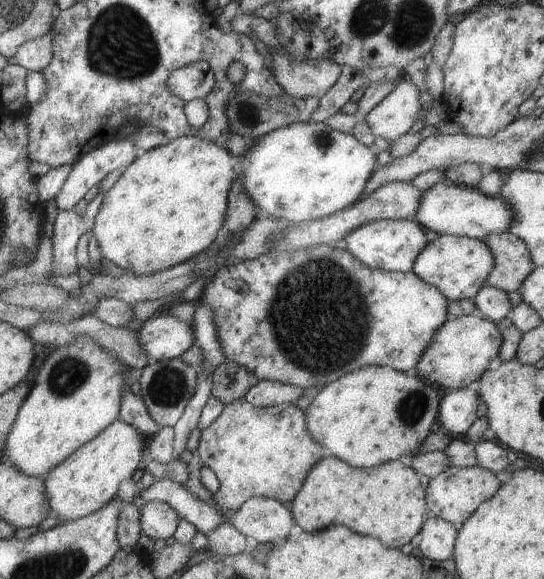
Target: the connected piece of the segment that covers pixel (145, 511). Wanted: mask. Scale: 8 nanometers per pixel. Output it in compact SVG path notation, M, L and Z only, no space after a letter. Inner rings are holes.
M149 501L140 507L140 526L142 532L151 538L167 540L175 534L180 516L169 504Z

